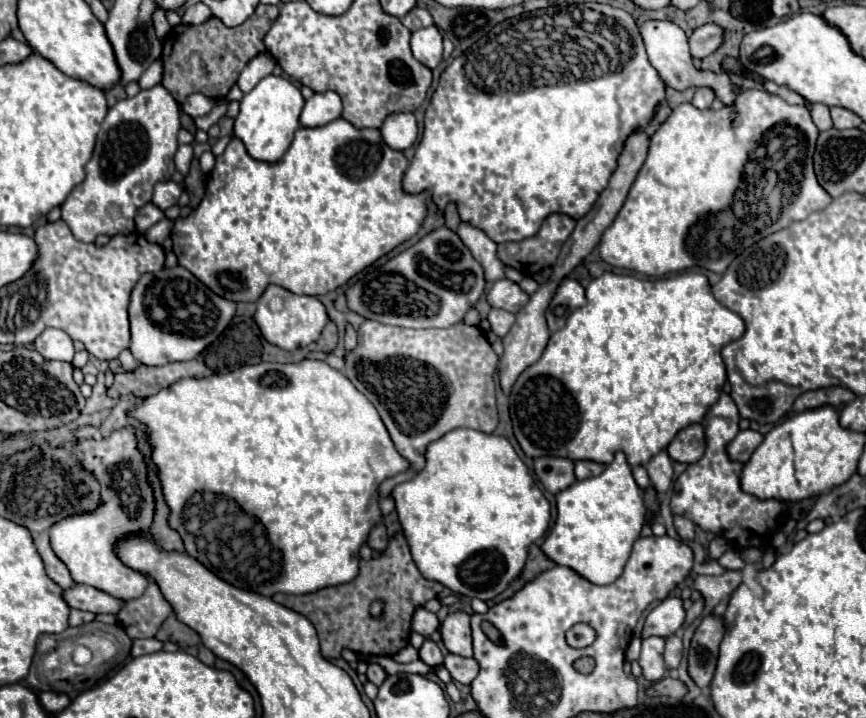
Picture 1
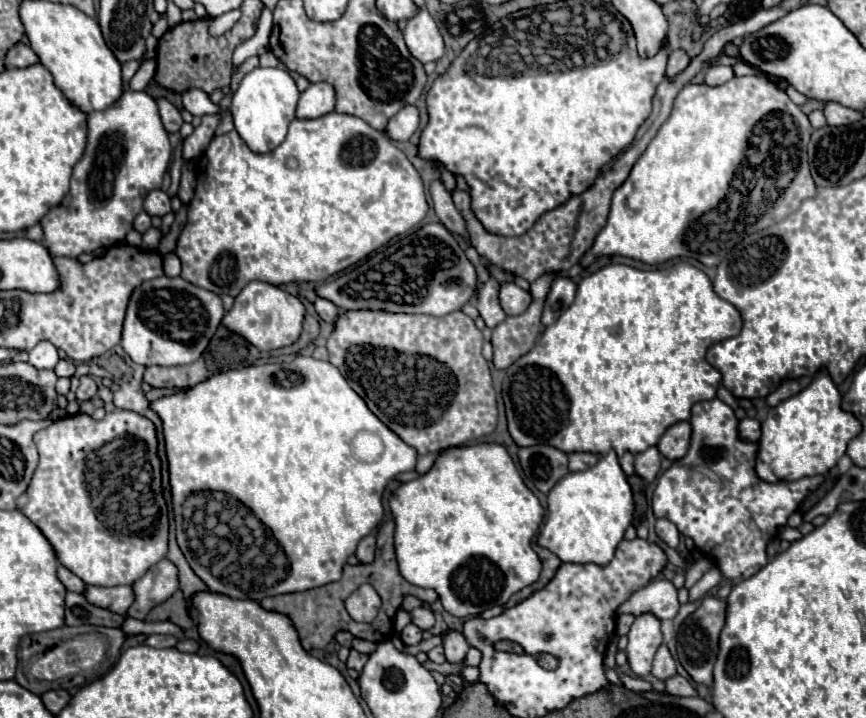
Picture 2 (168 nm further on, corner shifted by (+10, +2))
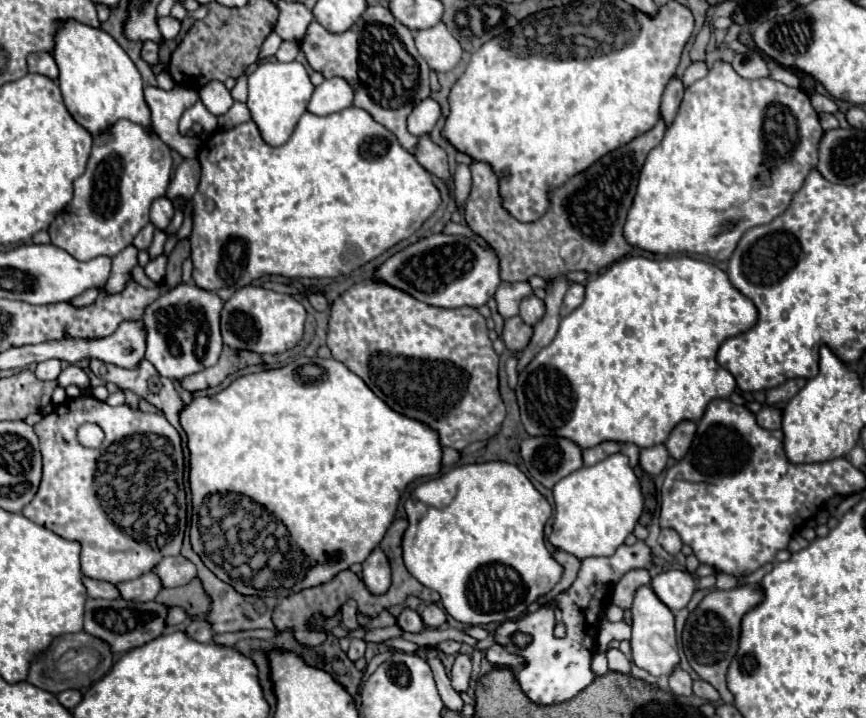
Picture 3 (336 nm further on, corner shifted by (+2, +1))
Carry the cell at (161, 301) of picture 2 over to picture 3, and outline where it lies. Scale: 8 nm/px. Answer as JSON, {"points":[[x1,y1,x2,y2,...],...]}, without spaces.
{"points":[[178,285,172,291,160,295,144,313,144,323,148,331,146,339,146,359,156,367,162,377,182,381,188,375,212,367,224,347,220,337,218,311,222,309,222,299,196,285]]}

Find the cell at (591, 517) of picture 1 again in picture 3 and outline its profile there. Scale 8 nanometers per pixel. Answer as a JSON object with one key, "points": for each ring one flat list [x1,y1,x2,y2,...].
{"points":[[622,453,608,455,596,465,584,465,566,475,554,485,552,495,556,503,556,519,548,541,578,559,612,555,632,533,644,507,640,481,628,465,628,457]]}

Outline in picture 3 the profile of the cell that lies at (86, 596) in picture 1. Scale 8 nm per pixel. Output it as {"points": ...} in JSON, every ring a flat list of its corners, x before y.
{"points":[[148,571,138,579,118,583,116,587,122,591,122,599,126,601,152,601,160,593,162,581,154,571]]}

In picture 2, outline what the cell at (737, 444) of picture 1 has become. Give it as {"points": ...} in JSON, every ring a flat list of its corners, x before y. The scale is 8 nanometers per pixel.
{"points":[[744,418,738,424,738,436,746,442,758,442,760,438,760,422,754,418]]}

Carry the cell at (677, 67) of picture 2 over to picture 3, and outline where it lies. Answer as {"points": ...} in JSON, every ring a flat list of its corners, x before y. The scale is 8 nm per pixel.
{"points":[[672,79,666,85,666,91,662,95,662,105,660,105,660,117,666,123,666,127,670,127,672,121,674,121,674,117,678,115,678,107,680,107,682,95,684,95,682,81,680,79]]}

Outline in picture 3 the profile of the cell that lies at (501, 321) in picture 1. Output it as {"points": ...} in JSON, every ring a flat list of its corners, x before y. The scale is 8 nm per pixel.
{"points":[[518,281,518,283,502,283,494,295,496,303,498,303,498,311,504,319,518,315,518,305,522,299,526,299,528,295,534,295,532,287,528,281]]}

